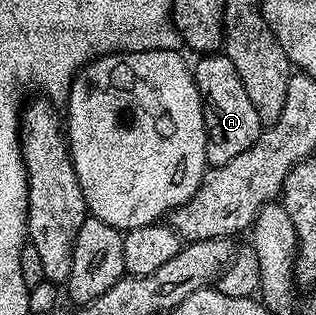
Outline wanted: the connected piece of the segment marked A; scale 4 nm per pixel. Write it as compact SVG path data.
M203 53L196 59L199 60L193 63L193 74L203 102L207 130L207 161L211 167L220 167L254 145L261 124L249 101L249 93L245 93L245 85L241 85L241 77L237 77L233 61L229 61L225 53Z

